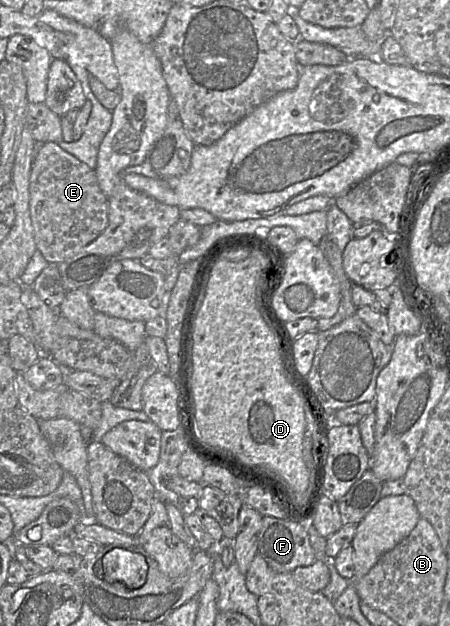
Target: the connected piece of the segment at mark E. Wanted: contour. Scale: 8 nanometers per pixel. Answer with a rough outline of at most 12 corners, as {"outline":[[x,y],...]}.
{"outline":[[55,142],[35,154],[29,210],[48,263],[108,225],[95,170]]}

